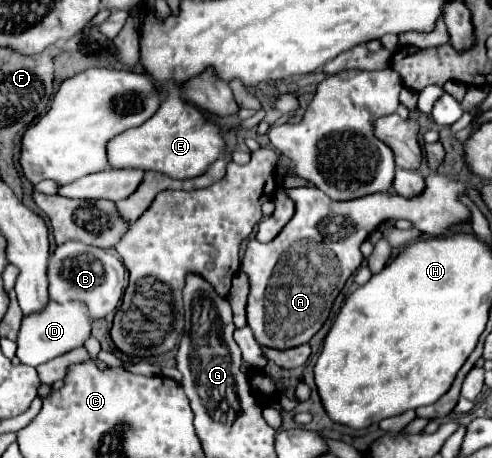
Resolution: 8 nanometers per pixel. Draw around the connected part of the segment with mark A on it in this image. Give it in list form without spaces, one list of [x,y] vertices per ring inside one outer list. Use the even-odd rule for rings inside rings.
[[[431,174],[425,184],[425,190],[411,200],[399,194],[379,192],[337,202],[315,186],[285,190],[295,202],[295,216],[269,244],[251,240],[241,262],[241,270],[249,276],[251,284],[247,324],[257,344],[275,350],[307,344],[327,320],[333,300],[341,292],[345,280],[361,266],[363,254],[359,246],[381,222],[405,218],[427,236],[443,236],[449,228],[471,220],[471,210],[459,200],[459,194],[467,194],[471,186],[469,180],[453,174]]]

